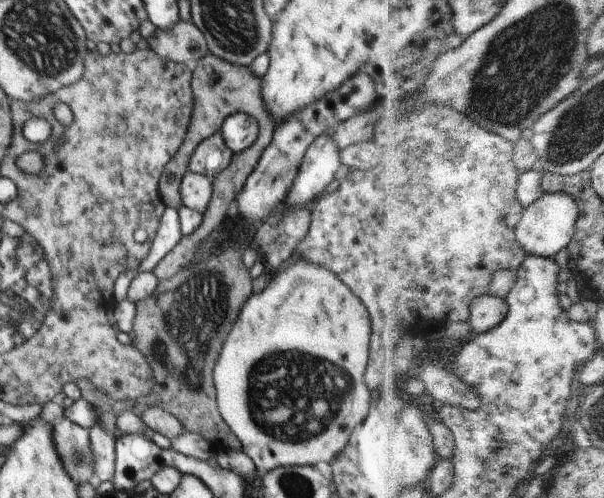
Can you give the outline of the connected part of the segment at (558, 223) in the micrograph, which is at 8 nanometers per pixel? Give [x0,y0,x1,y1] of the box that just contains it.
[518,192,581,258]

